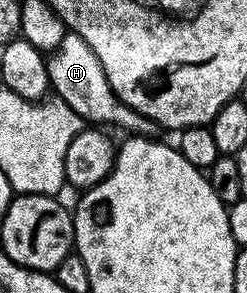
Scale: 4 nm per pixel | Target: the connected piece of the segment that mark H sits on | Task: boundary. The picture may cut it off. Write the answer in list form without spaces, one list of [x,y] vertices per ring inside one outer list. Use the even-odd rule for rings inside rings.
[[[67,31],[60,46],[46,58],[51,91],[57,99],[68,103],[85,123],[92,126],[116,126],[126,130],[128,134],[153,137],[158,130],[156,124],[144,118],[138,111],[132,110],[112,90],[111,84],[104,74],[100,60],[96,58],[92,48],[72,31]]]

